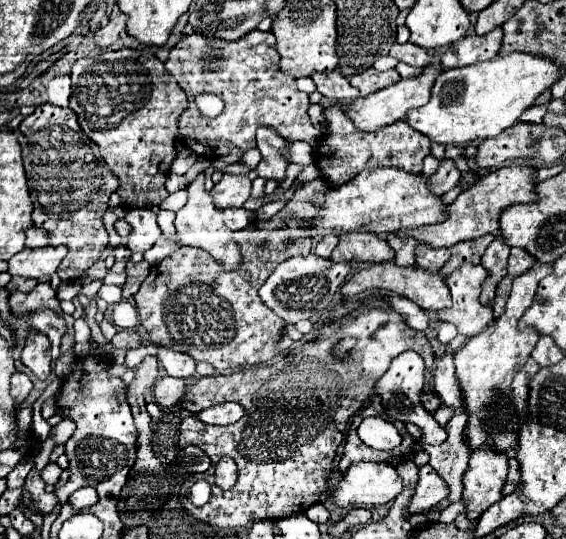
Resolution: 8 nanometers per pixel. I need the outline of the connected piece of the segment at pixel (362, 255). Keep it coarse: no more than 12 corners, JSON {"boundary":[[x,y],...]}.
{"boundary":[[347,232],[333,262],[389,262],[395,252],[373,232]]}

